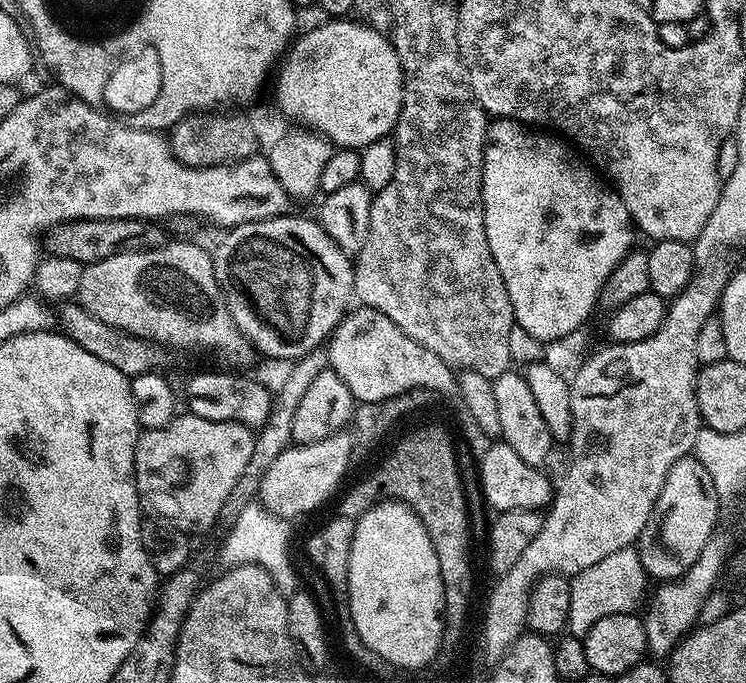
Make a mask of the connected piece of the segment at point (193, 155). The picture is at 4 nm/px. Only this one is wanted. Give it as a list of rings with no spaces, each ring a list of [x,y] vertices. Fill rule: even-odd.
[[[201,110],[183,116],[170,129],[172,152],[177,160],[192,168],[209,168],[214,164],[230,164],[233,160],[245,160],[261,151],[260,136],[256,124],[248,116],[219,116],[216,110]]]

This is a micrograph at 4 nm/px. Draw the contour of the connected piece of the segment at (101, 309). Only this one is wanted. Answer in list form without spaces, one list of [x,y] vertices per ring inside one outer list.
[[[176,240],[165,242],[159,248],[147,248],[141,252],[127,252],[126,254],[114,254],[114,258],[106,258],[102,262],[94,262],[85,267],[82,274],[82,286],[78,293],[78,303],[86,310],[90,310],[90,314],[94,314],[94,318],[98,318],[102,322],[106,322],[115,328],[121,328],[124,332],[129,332],[135,336],[141,336],[147,340],[153,340],[155,344],[163,344],[169,349],[175,348],[220,348],[220,352],[224,356],[233,356],[236,360],[248,360],[254,356],[254,349],[248,340],[240,331],[238,326],[230,318],[230,310],[226,306],[226,298],[220,289],[220,283],[216,277],[214,270],[214,262],[212,261],[213,253],[208,252],[200,244],[187,244],[184,240]]]

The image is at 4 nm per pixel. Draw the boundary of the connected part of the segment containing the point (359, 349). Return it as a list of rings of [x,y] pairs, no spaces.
[[[353,307],[340,321],[326,347],[328,368],[350,386],[353,401],[361,404],[382,402],[415,388],[429,388],[439,394],[455,393],[458,388],[458,376],[451,364],[438,358],[434,350],[426,350],[414,342],[386,314],[373,308]]]

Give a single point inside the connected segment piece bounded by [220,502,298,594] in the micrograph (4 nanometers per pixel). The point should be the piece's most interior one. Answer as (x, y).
(251, 540)

